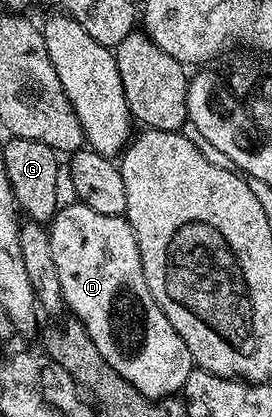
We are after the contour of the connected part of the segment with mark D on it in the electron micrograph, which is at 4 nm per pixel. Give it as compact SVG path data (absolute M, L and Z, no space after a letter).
M75 203L61 206L48 228L52 260L56 262L56 271L60 271L65 308L71 309L74 312L71 314L86 328L104 363L108 363L120 379L136 387L140 395L161 399L181 394L188 375L196 366L184 339L180 339L176 327L168 323L164 311L160 311L156 299L152 299L152 291L148 291L144 267L140 263L140 247L125 216L100 215L100 211L92 211L92 207Z

